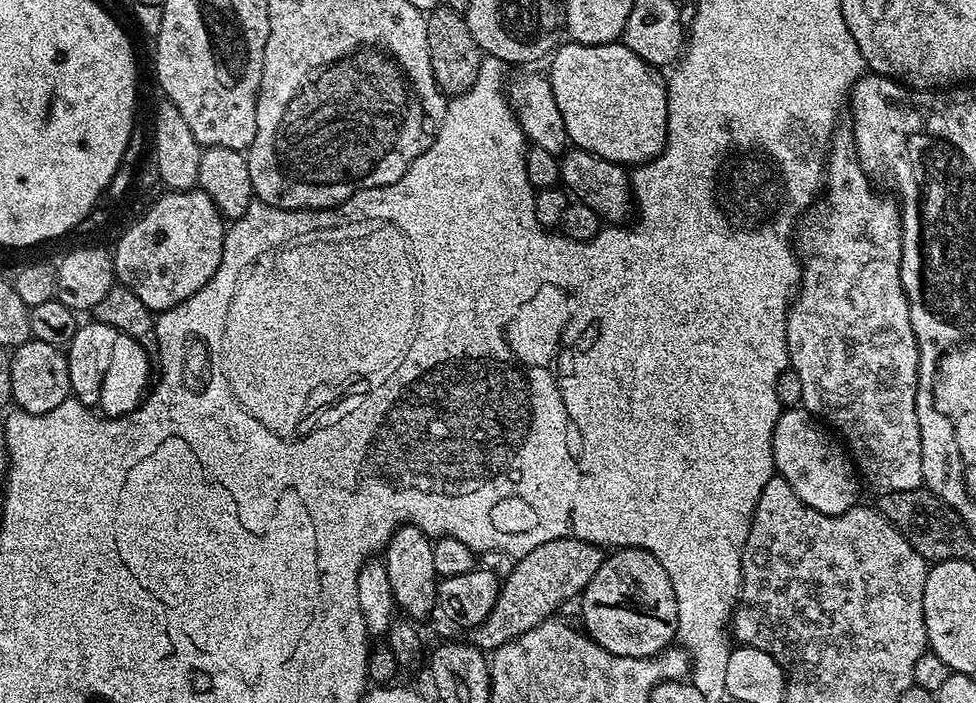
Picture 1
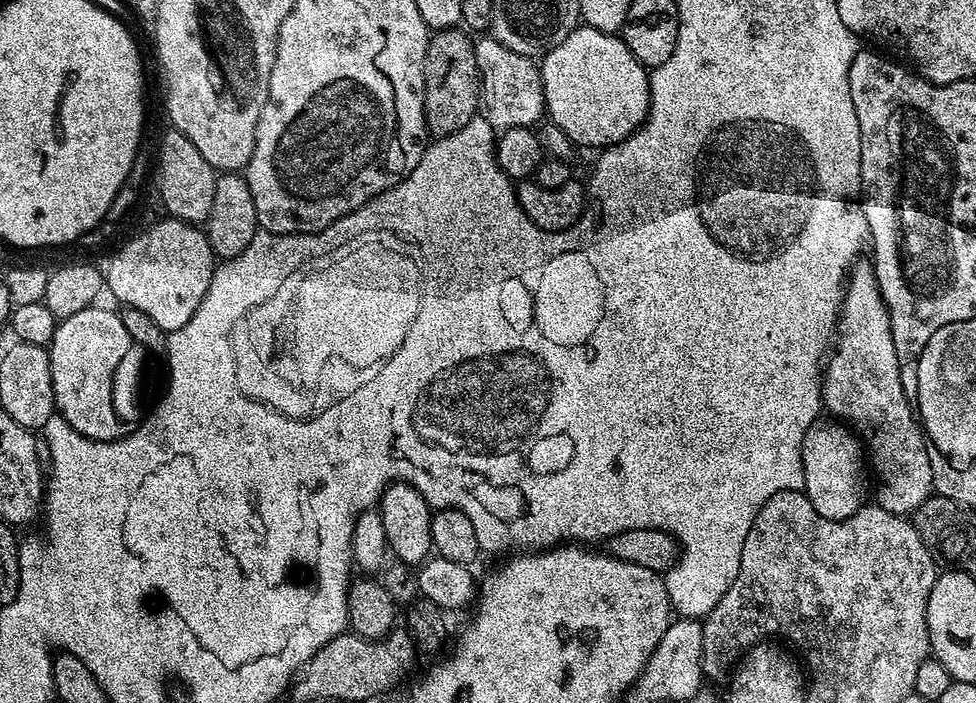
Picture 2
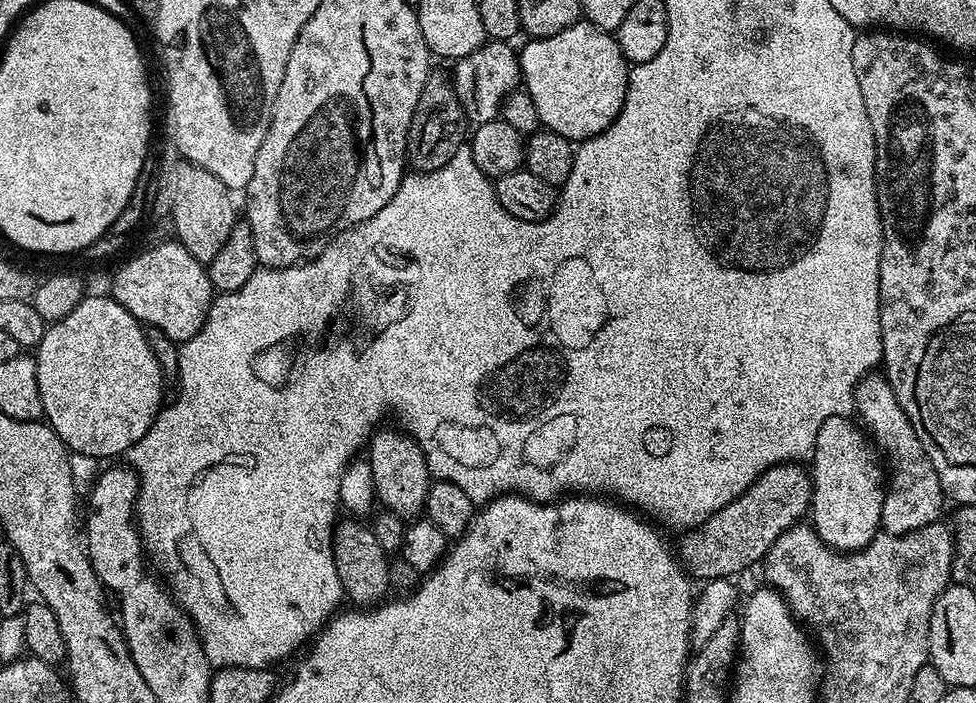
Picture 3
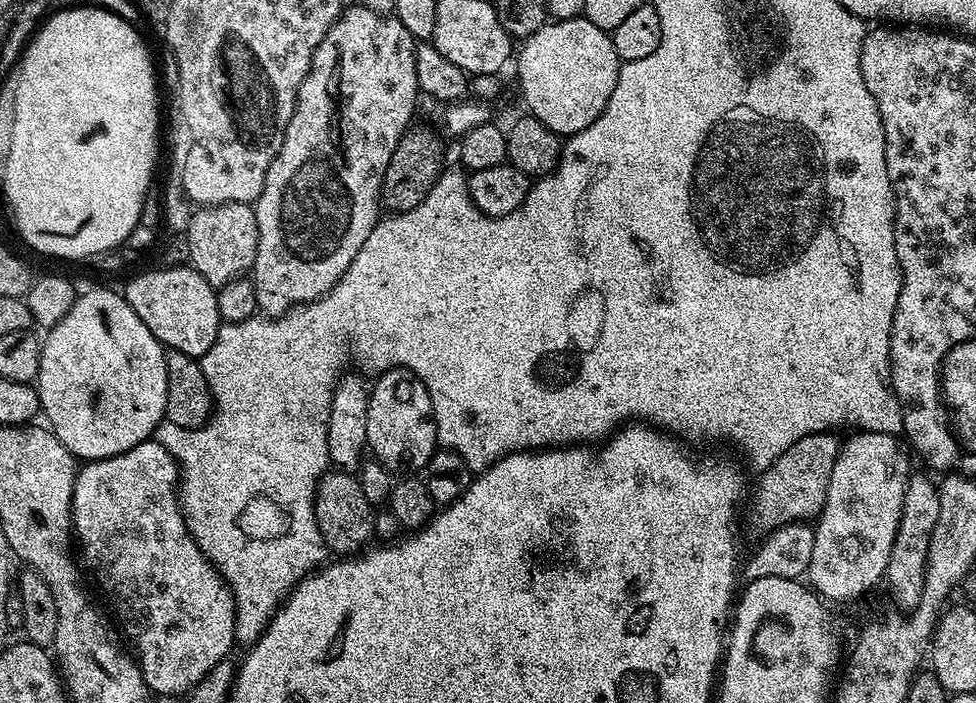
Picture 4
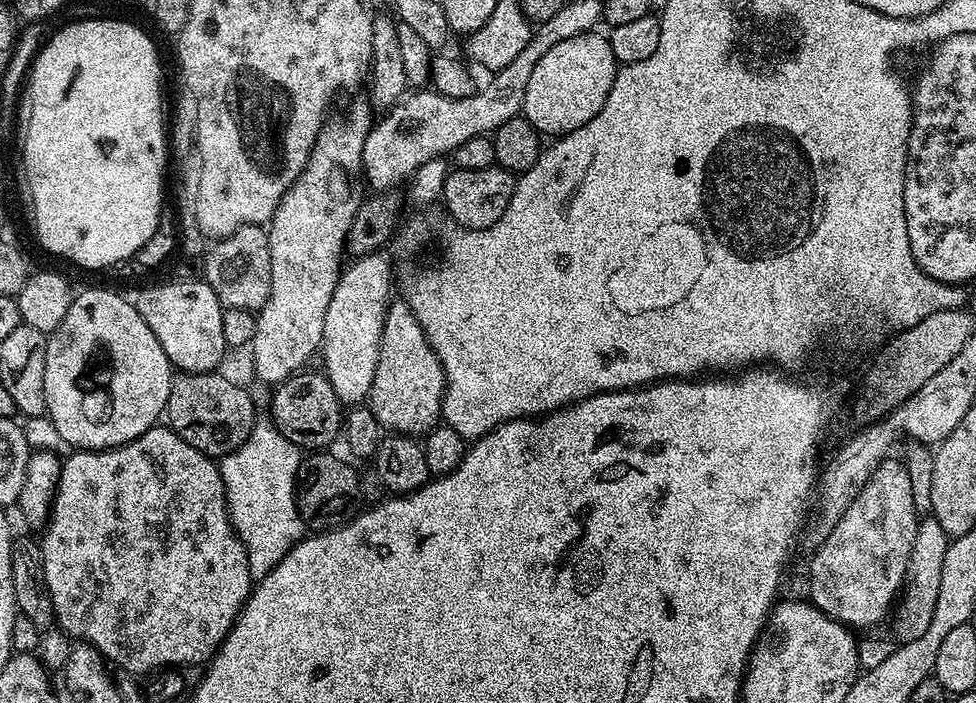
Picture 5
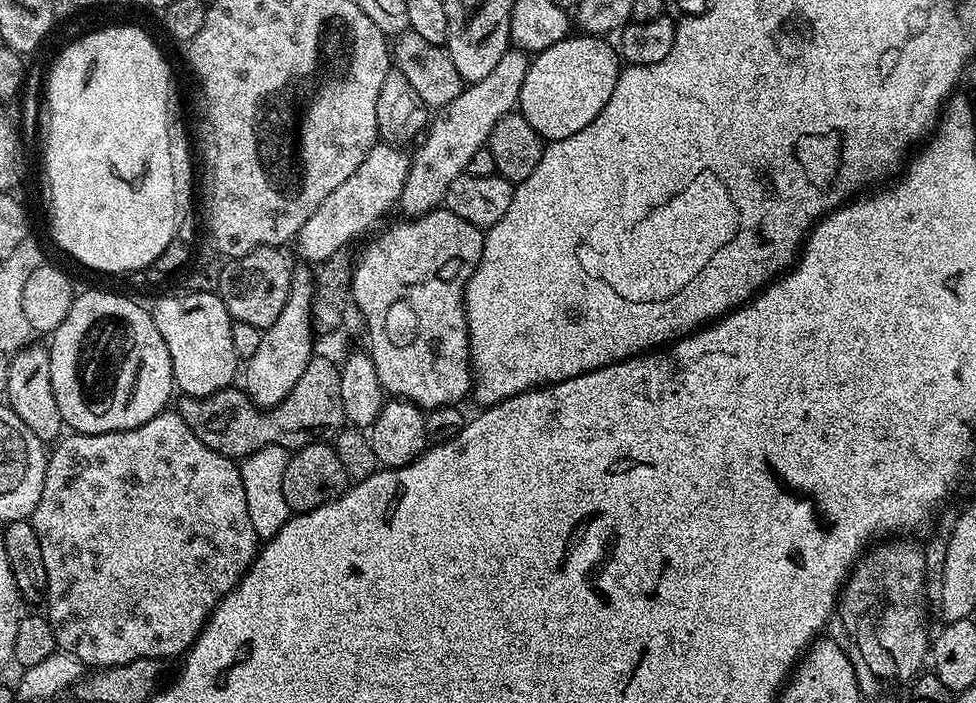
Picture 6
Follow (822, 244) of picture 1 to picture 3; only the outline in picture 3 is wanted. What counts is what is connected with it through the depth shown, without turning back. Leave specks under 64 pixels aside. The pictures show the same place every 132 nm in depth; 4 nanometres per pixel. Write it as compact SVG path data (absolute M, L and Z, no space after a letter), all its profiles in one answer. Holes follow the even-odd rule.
M869 374L861 380L855 393L859 423L886 461L888 477L882 502L881 529L892 536L905 536L920 531L922 526L937 523L941 519L940 511L946 505L944 487L938 478L938 470L934 470L934 462L930 462L930 454L926 454L922 442L918 442L918 434L914 434L914 426L910 426L910 418L906 418L902 406L898 406L898 398L888 385L888 377Z

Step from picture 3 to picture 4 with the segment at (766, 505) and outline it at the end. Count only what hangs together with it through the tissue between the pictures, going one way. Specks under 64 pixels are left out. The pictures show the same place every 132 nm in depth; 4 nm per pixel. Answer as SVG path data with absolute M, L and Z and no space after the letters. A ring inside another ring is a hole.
M832 430L806 434L806 438L798 438L790 450L778 454L774 463L759 473L760 481L753 492L751 489L746 512L748 508L748 520L761 534L769 534L787 524L812 522L819 517L828 501L830 474L834 474L834 462L840 453L842 440L836 435Z

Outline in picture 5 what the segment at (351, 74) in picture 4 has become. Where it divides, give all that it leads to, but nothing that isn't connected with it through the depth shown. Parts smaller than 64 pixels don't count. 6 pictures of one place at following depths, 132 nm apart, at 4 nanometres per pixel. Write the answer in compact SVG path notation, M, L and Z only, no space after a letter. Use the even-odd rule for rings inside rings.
M368 102L350 105L344 120L329 119L320 129L302 174L292 183L290 190L286 190L278 210L274 210L267 225L270 242L270 298L266 298L260 311L255 313L256 329L250 353L252 352L252 364L256 367L257 376L271 386L279 386L295 376L315 352L317 355L320 348L322 322L326 322L326 306L330 306L334 286L340 281L342 265L346 260L344 243L350 222L354 222L356 211L362 203L360 184L364 170L364 143L373 123L374 109Z

